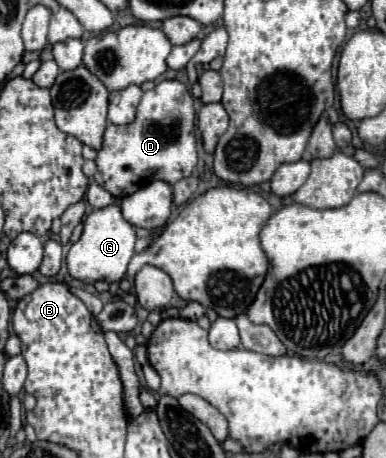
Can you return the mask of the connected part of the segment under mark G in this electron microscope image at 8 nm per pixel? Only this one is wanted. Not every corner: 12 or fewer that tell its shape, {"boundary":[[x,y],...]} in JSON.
{"boundary":[[120,206],[92,210],[66,256],[72,278],[120,282],[136,230]]}

